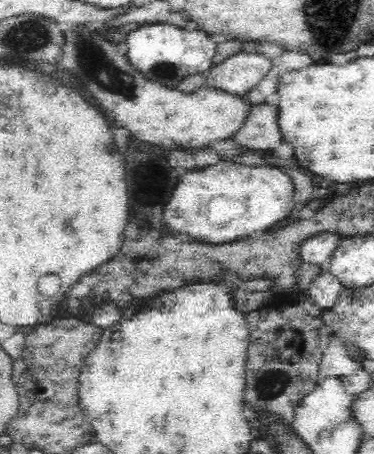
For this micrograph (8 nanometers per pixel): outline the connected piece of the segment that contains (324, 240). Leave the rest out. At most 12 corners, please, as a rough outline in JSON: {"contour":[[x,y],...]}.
{"contour":[[324,232],[302,241],[298,262],[325,268],[340,236]]}

